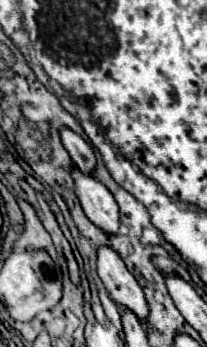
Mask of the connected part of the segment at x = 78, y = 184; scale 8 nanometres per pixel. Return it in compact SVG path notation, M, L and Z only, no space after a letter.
M77 167L71 169L71 179L75 183L75 195L89 221L101 227L105 233L117 233L121 225L119 207L109 189L95 177L79 171Z

